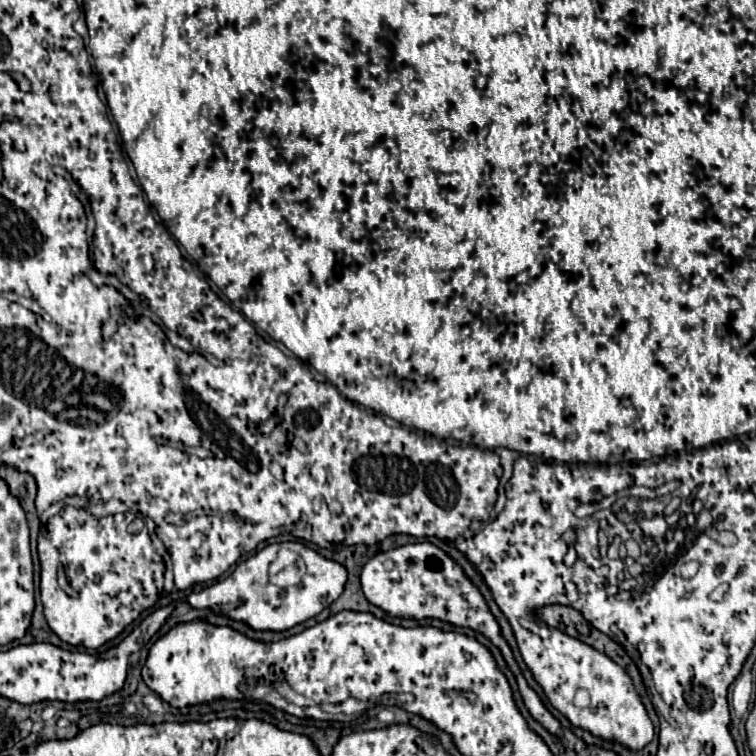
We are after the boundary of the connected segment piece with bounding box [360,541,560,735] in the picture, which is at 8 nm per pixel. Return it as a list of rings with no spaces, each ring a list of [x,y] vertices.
[[[422,541],[422,543],[408,543],[402,547],[394,547],[384,553],[376,553],[362,567],[360,581],[362,581],[362,591],[364,591],[366,599],[370,603],[378,605],[380,609],[384,609],[386,613],[390,613],[392,617],[414,617],[414,619],[434,617],[440,621],[448,621],[452,625],[470,627],[470,629],[486,635],[494,645],[500,647],[508,667],[516,675],[520,695],[522,695],[524,705],[528,707],[530,715],[534,719],[538,719],[538,723],[542,723],[552,735],[556,735],[560,731],[560,721],[544,707],[544,703],[540,701],[536,691],[526,683],[526,679],[512,655],[512,649],[506,643],[506,639],[502,637],[500,625],[494,619],[494,615],[490,613],[482,593],[464,575],[462,567],[450,555],[446,555],[440,547],[436,547],[430,541]]]

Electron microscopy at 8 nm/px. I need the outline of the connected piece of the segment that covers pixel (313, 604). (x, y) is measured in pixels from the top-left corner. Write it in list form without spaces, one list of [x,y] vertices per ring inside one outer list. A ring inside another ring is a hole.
[[[300,541],[272,543],[272,545],[266,545],[262,551],[254,553],[254,557],[248,557],[246,561],[238,563],[236,569],[226,579],[212,583],[202,591],[190,593],[188,603],[196,609],[212,607],[218,613],[228,615],[230,619],[248,623],[252,629],[286,631],[286,629],[290,629],[310,617],[316,617],[324,607],[328,607],[332,601],[336,601],[340,597],[340,593],[344,591],[346,577],[348,577],[348,571],[342,563],[322,557],[320,553],[316,553],[314,549],[306,547]],[[280,547],[288,547],[294,553],[298,553],[308,567],[302,583],[296,587],[282,589],[282,587],[268,583],[268,565],[276,559],[276,553]]]

